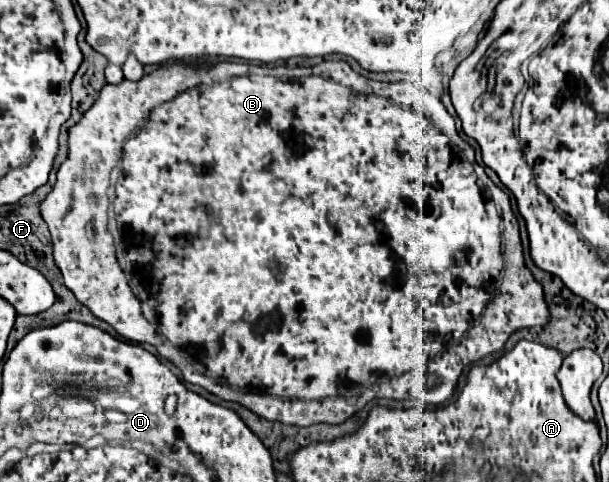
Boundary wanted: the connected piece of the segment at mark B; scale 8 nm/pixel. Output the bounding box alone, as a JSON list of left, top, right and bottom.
[40,61,548,427]

